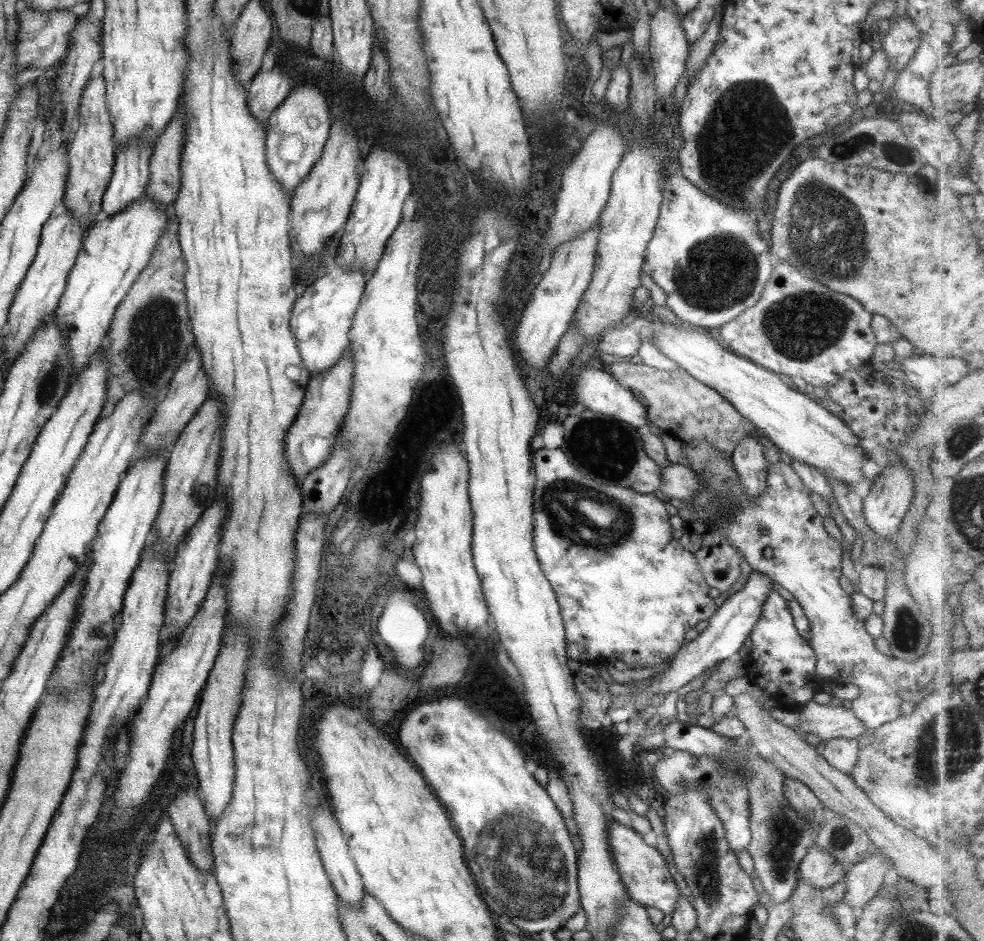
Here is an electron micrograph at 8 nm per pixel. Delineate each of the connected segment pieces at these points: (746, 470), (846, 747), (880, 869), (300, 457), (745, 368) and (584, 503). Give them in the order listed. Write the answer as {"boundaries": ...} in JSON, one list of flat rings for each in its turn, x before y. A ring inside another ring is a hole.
{"boundaries":[[[745,436,731,452,731,462,741,482,741,490,747,498,755,498,763,492,763,478,767,476,769,462,763,456,763,446,759,438]],[[833,738,833,740,825,740,819,752,829,766,833,766,835,770,849,775,853,770,853,766,855,766,859,743,855,739]],[[875,851,873,856,857,861,847,872,844,872,845,892,842,899,851,907,856,918,863,905,867,904,867,901,871,900,883,885,882,877,889,868,892,866,887,861,887,857]],[[348,349,343,352,343,356,332,368,310,376,299,406,300,409,297,410,295,420,291,422,283,438,285,461,287,461,287,467,293,479,299,483,299,486,307,473,321,466,331,454,337,442,339,429,341,429,341,421,349,409,352,382,351,350]],[[654,318,653,343,657,349,683,371,701,384,713,389,764,436,785,452,789,458,805,462,819,470,822,475,833,476,845,486,855,488,861,482,873,485,873,479,863,473,864,448,857,443,857,437,840,418,831,414,819,403,797,392,783,383,777,375,755,365,750,360,735,355,727,348,721,348,719,340,691,332,687,328,675,328,667,322]],[[559,448,537,449,532,453,532,460,535,468,535,484,532,490,532,545,541,573,553,590,559,606,559,615,561,615,565,630,565,655,569,660,577,660,580,663,595,664,599,661,612,663,619,660,619,662,623,662,630,668,639,668,640,666,660,668,684,644,684,633,690,628,693,629,699,621,709,620,710,616,718,608,715,606,715,602,707,595,710,587,705,583,705,579,702,578,694,556,671,537,672,529,669,527,669,521,667,521,669,515,663,506,664,499,658,494,639,494,629,488,599,486,599,484,591,482,591,480,585,480,585,476,581,476,571,466,571,463],[589,530,591,530,591,534,597,534,596,540,595,538,583,538,583,536,589,534]]]}

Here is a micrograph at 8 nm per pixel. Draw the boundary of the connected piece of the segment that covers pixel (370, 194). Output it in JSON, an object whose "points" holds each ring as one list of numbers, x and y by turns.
{"points":[[373,146,362,160,362,167,355,199,351,203,343,233,338,239,333,265,355,268,369,278,383,254,388,237,400,226,402,206,411,192,411,184,407,162,383,146]]}

